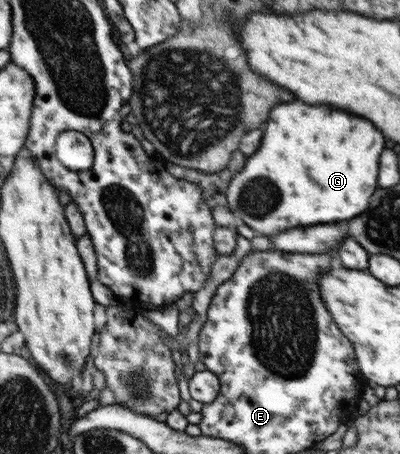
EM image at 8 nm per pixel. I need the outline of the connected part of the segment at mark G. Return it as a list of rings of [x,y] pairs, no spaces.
[[[279,104],[271,110],[271,122],[265,126],[263,150],[247,156],[243,168],[231,178],[225,189],[225,204],[245,225],[264,236],[297,226],[355,218],[367,208],[369,196],[377,188],[377,158],[383,148],[383,134],[365,118],[323,104]]]

